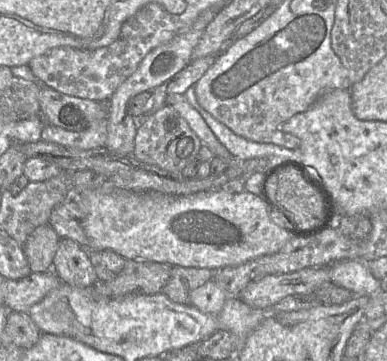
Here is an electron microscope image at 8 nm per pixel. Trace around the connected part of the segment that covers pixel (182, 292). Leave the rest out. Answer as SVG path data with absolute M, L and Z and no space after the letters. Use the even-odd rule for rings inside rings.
M173 266L170 279L161 293L175 303L189 305L190 293L213 279L216 271L208 268Z

